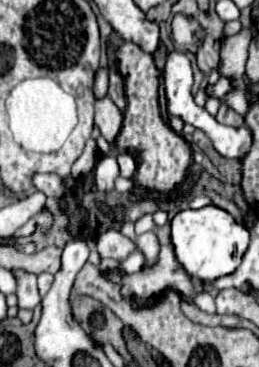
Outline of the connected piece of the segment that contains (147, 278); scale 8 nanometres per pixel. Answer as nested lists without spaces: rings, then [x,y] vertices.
[[[164,242],[160,250],[160,260],[156,266],[140,270],[136,274],[120,276],[116,270],[108,274],[112,282],[122,284],[124,296],[136,296],[142,304],[152,304],[152,300],[166,288],[174,288],[186,298],[186,272],[174,258],[174,248]]]

